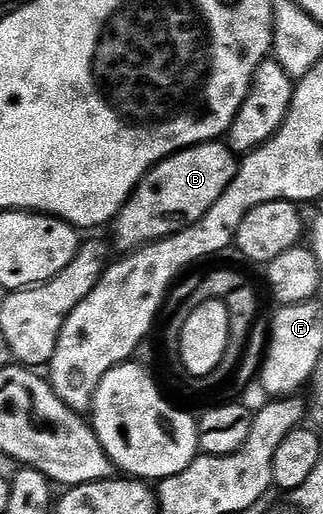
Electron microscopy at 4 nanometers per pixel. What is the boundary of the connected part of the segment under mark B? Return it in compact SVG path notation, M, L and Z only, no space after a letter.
M223 142L195 144L167 157L143 177L131 197L123 203L123 209L113 221L114 247L123 254L134 252L144 244L163 240L166 236L177 234L182 228L193 226L205 218L205 214L209 214L209 206L213 206L213 202L225 194L238 169L236 153Z

